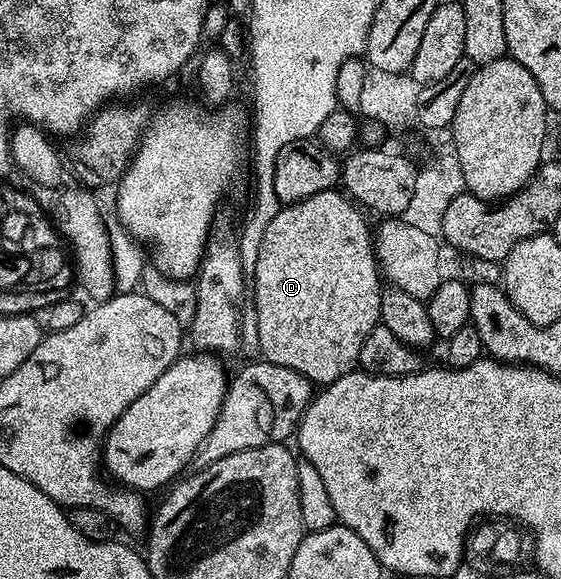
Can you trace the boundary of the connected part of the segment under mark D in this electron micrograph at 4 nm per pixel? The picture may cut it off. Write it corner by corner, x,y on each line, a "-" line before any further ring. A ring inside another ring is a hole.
341,190
317,192
298,203
281,207
256,245
258,256
254,259
252,291
254,287
261,358
300,372
314,385
335,383
355,370
364,337
379,326
382,317
384,283
374,257
372,227
366,224
361,213
359,204

